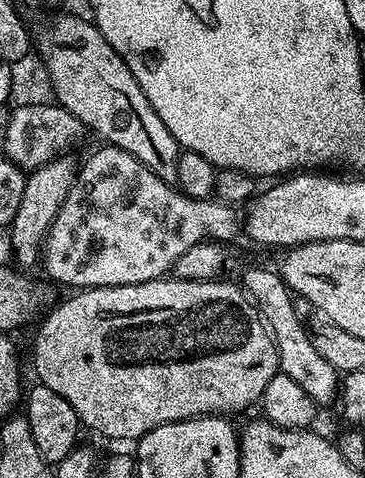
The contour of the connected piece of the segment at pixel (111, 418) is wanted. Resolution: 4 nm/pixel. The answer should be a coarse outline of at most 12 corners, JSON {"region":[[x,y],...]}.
{"region":[[226,279],[58,300],[36,380],[136,443],[279,372]]}

